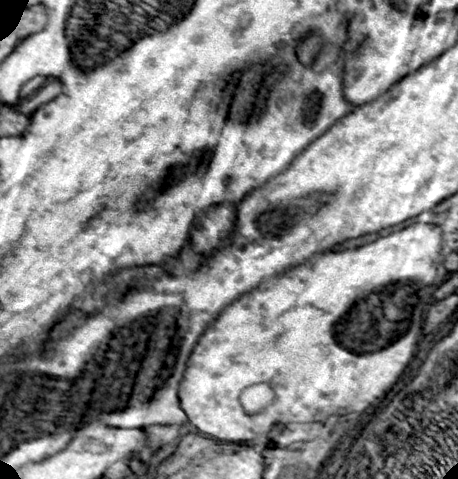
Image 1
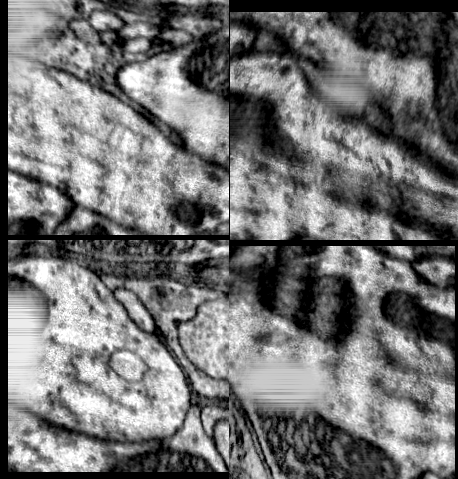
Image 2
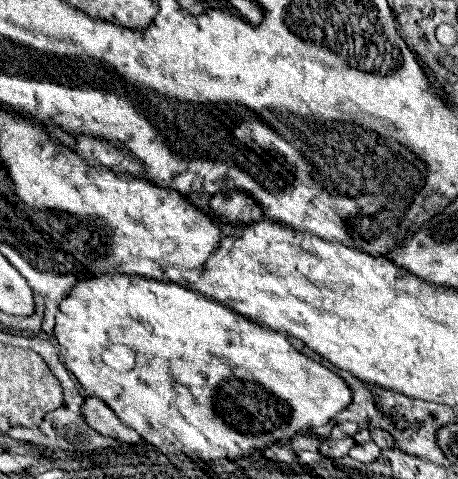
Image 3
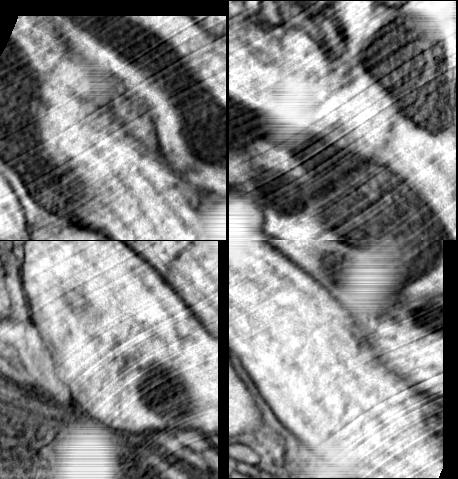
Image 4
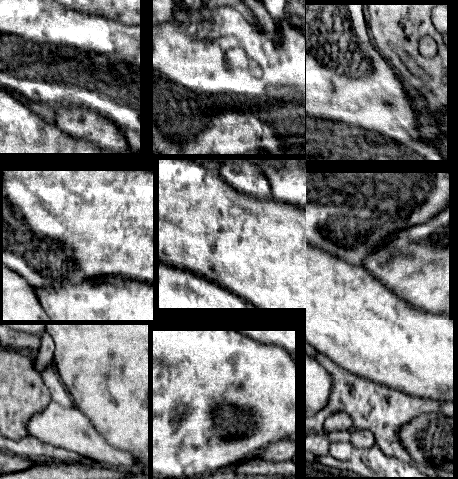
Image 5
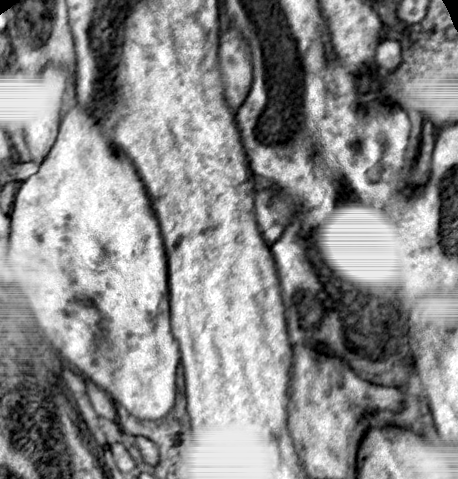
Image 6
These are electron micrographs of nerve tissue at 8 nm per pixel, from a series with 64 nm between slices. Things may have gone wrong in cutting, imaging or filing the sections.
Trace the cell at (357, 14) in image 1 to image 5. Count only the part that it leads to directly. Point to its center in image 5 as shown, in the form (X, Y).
(433, 264)

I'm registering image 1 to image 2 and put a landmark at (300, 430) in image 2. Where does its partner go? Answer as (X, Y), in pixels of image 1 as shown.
(143, 16)

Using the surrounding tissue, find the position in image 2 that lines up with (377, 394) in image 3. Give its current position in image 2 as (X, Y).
(95, 76)

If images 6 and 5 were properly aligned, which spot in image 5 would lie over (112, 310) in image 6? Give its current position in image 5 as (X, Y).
(206, 393)

